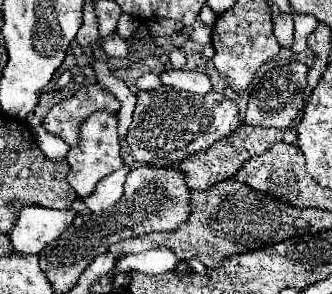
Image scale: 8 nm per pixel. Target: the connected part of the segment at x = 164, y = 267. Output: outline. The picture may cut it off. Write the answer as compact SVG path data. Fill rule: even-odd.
M160 247L146 251L146 253L120 257L110 273L138 271L138 273L157 275L173 270L178 263L179 260L169 249Z

